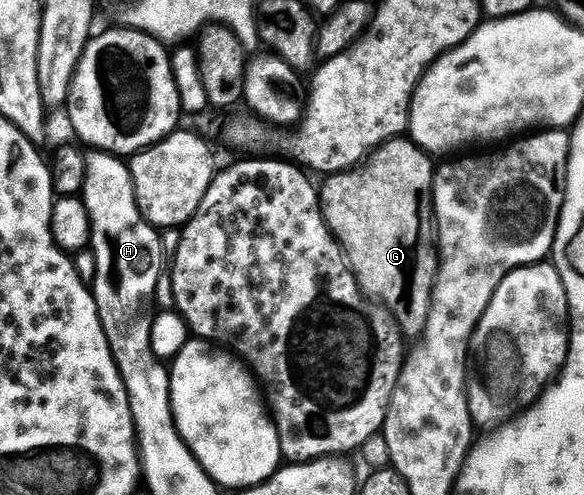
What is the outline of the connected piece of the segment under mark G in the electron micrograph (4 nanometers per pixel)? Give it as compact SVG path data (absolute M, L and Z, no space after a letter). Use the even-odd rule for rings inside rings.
M395 139L386 141L378 146L367 156L361 165L354 166L353 169L345 169L342 173L331 173L325 178L326 182L321 182L320 196L322 199L322 214L328 223L328 227L332 231L332 235L342 247L343 253L346 254L346 262L349 263L350 269L358 278L364 293L380 302L385 308L390 310L395 320L398 321L402 331L405 334L414 336L414 339L421 338L422 332L426 330L428 323L428 315L430 314L430 304L432 303L432 295L434 294L434 285L438 281L438 266L440 264L440 250L438 247L438 230L434 219L434 174L436 165L431 154L422 149L413 139Z

